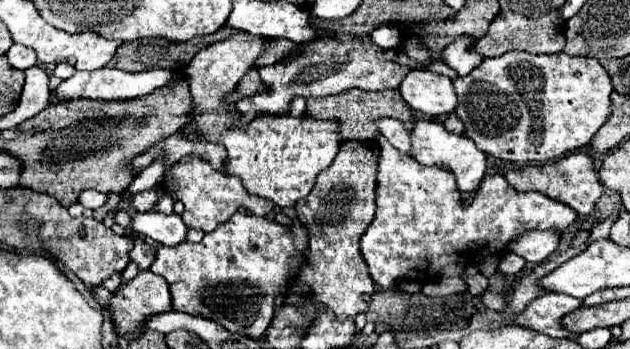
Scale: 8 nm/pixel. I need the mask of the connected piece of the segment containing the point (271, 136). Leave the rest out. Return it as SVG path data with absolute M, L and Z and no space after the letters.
M240 32L224 42L206 46L192 58L184 74L190 80L190 92L198 114L194 114L188 124L198 124L202 130L200 140L226 146L226 174L238 176L250 194L268 198L280 208L290 208L310 194L316 176L332 164L340 148L340 136L336 122L314 120L310 116L294 118L290 114L258 116L242 128L234 126L238 116L230 112L228 104L222 104L222 100L228 92L236 90L242 76L252 68L254 60L264 50L262 40L264 38L254 38Z

